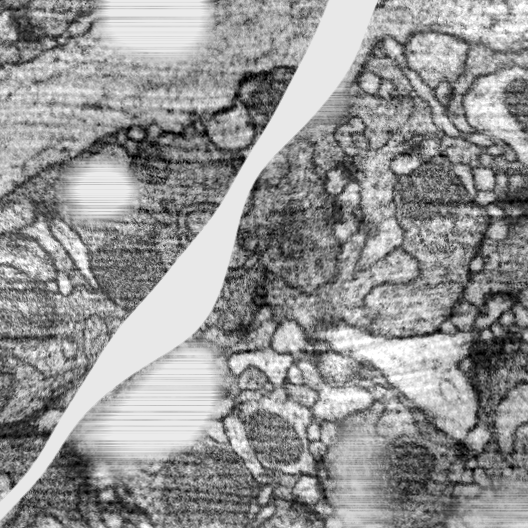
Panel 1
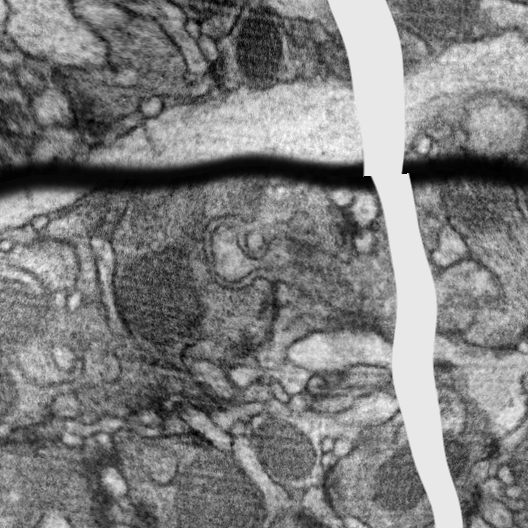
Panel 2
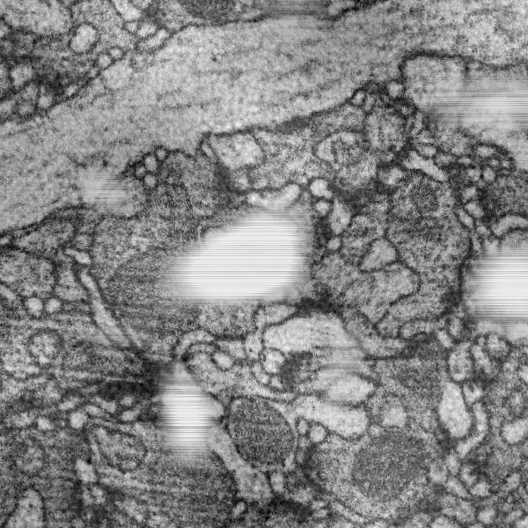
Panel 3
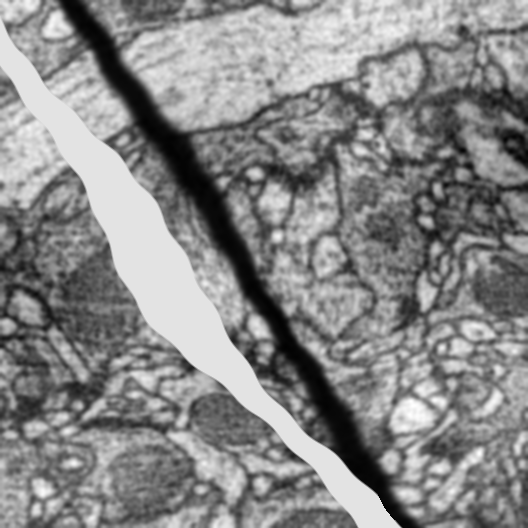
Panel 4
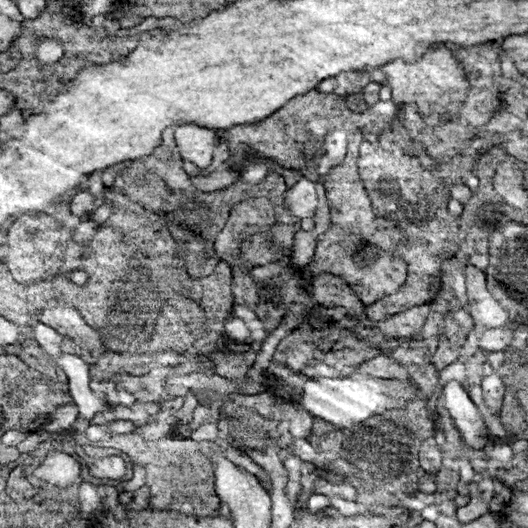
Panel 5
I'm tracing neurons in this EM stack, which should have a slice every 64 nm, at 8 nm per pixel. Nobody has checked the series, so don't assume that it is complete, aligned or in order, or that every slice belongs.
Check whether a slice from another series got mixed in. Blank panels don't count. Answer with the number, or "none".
none

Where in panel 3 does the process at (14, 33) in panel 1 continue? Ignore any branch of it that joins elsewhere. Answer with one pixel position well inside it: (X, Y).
(23, 72)

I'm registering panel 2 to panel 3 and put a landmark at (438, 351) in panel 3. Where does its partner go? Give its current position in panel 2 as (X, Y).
(518, 364)

